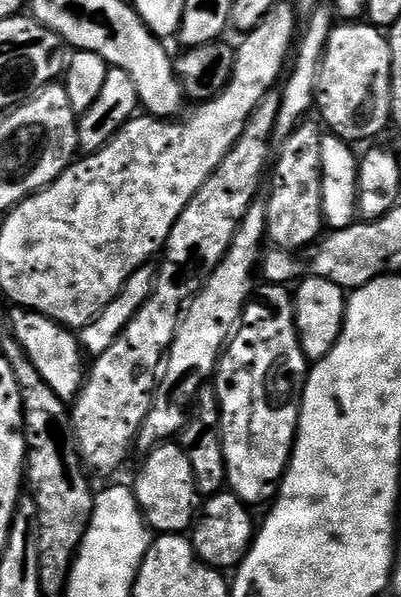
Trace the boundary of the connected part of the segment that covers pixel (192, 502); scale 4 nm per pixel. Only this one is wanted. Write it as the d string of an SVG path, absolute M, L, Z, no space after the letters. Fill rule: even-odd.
M164 443L155 446L146 454L139 474L133 480L135 499L152 531L186 534L194 526L201 509L201 495L195 486L193 469L189 467L189 457L178 443Z

